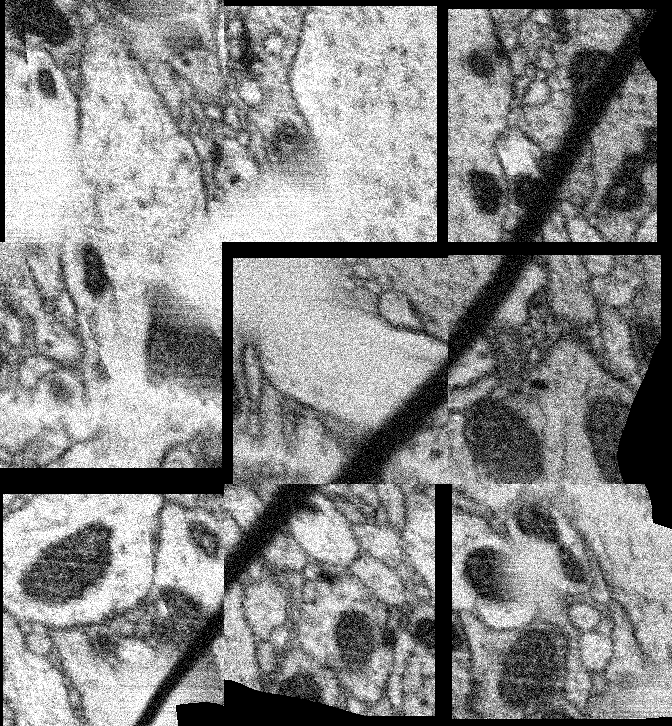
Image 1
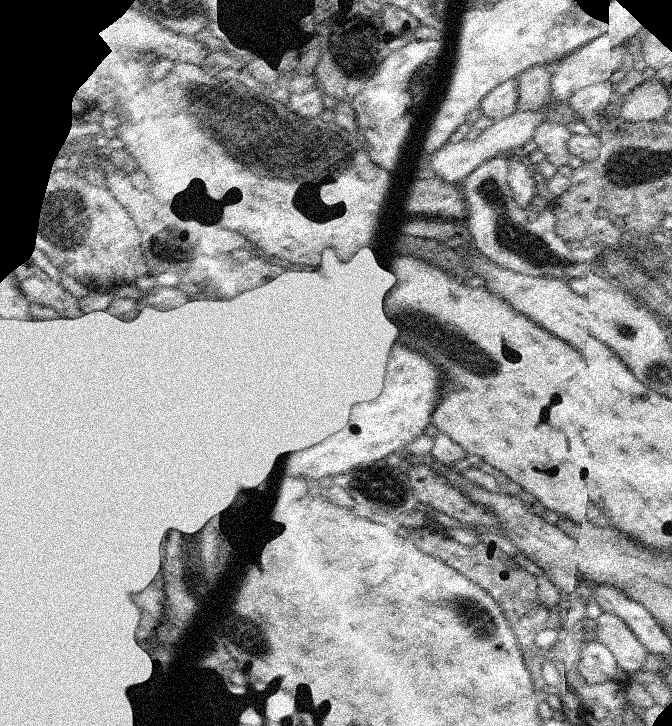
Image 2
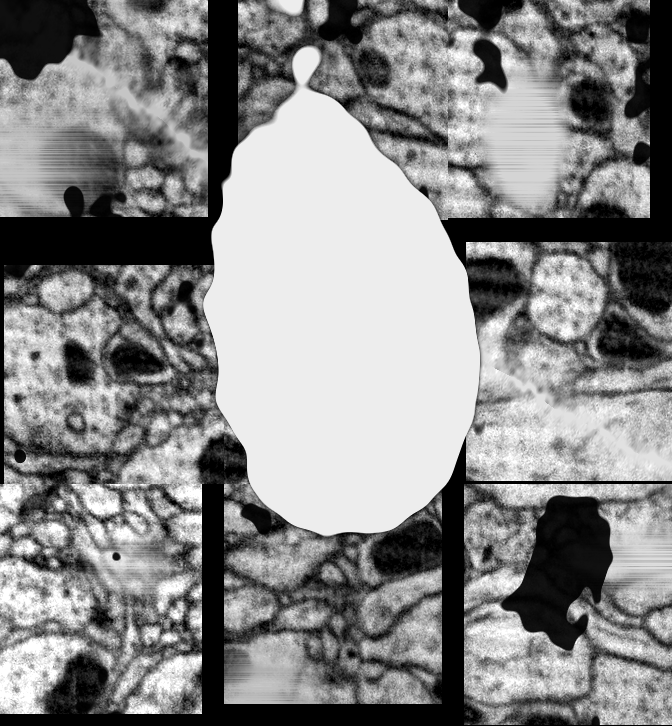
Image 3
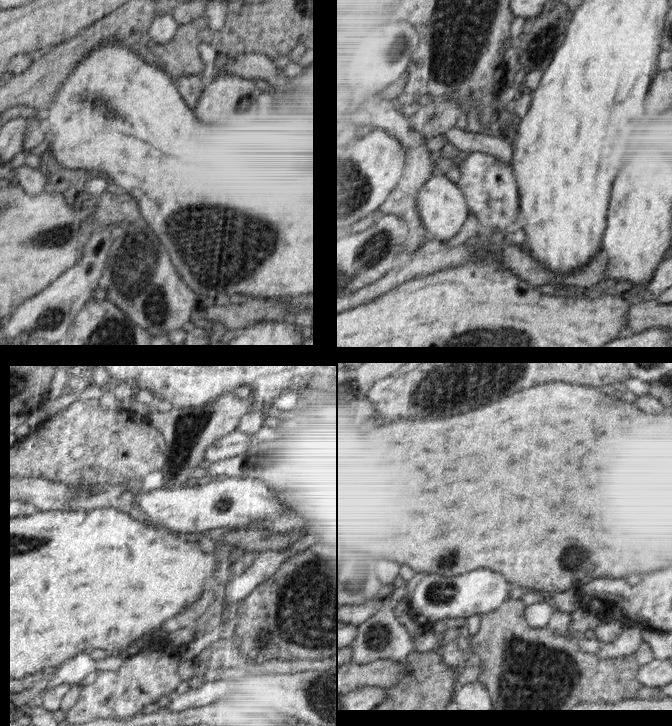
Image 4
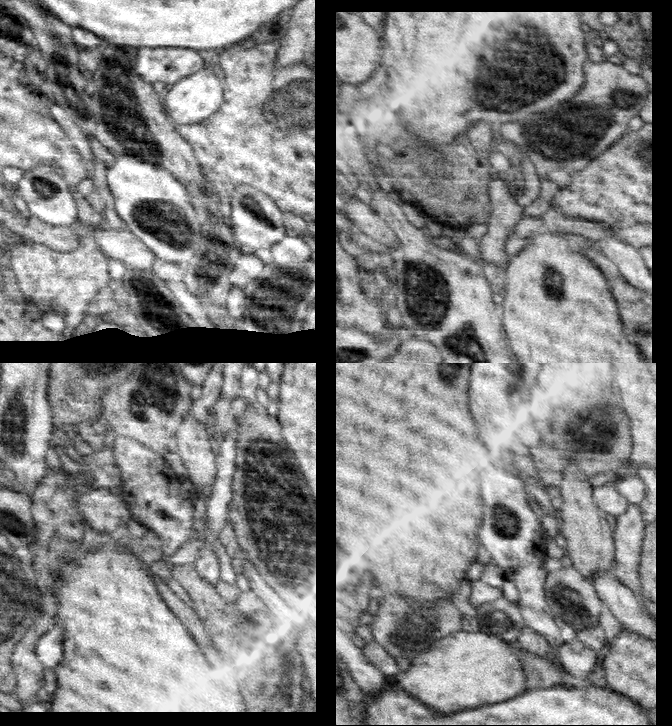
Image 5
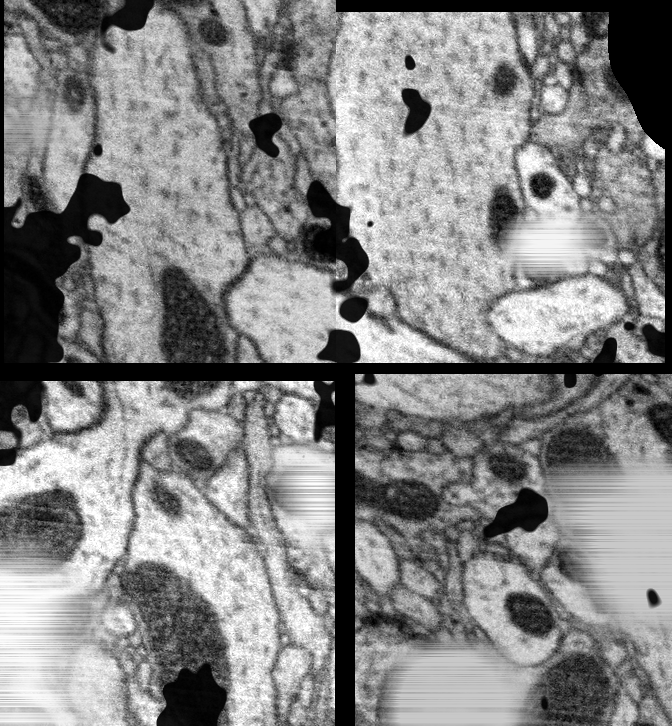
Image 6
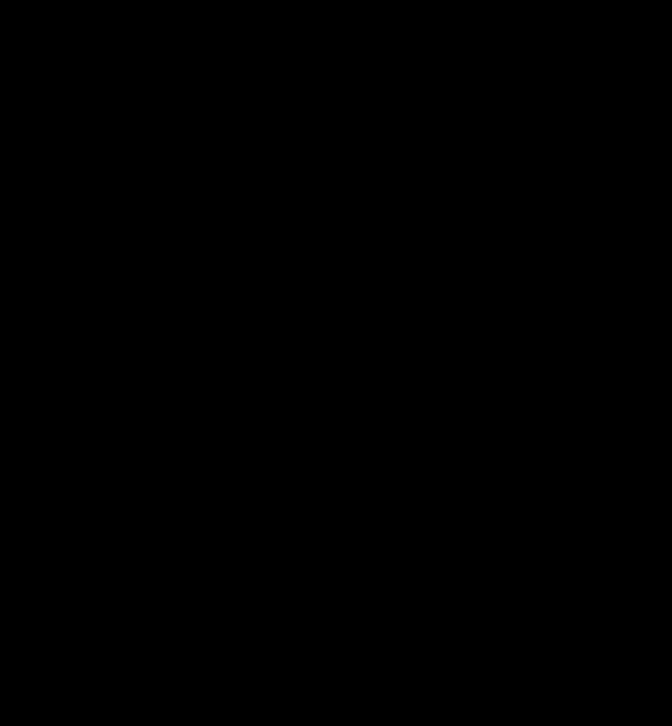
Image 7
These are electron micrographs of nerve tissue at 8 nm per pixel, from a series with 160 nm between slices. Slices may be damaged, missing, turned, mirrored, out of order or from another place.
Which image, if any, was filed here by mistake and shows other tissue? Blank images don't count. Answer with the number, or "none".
3

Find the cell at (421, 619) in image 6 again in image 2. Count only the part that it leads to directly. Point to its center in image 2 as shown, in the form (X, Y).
(169, 301)

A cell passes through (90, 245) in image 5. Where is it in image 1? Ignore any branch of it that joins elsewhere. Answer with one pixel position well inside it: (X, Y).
(344, 623)

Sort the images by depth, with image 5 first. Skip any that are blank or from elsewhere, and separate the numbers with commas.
5, 4, 1, 6, 2

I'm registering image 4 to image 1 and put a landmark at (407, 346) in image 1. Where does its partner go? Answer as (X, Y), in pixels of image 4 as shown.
(634, 84)

